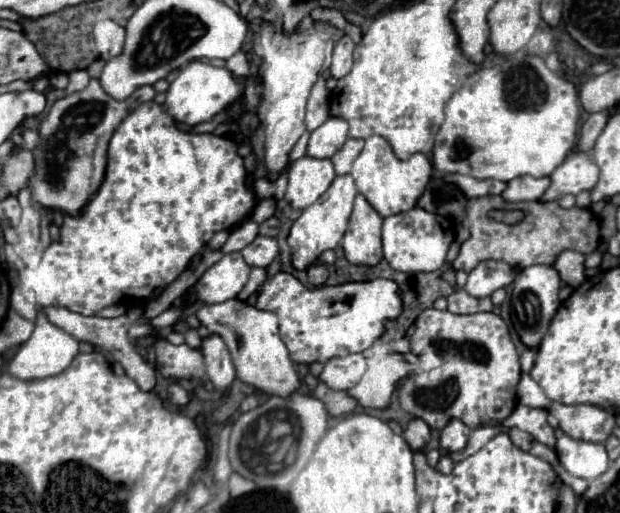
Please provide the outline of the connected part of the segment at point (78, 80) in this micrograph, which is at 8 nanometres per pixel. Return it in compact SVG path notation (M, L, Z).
M75 70L75 72L69 72L69 88L67 88L67 94L71 92L77 92L77 90L83 90L89 82L89 74L87 70Z

